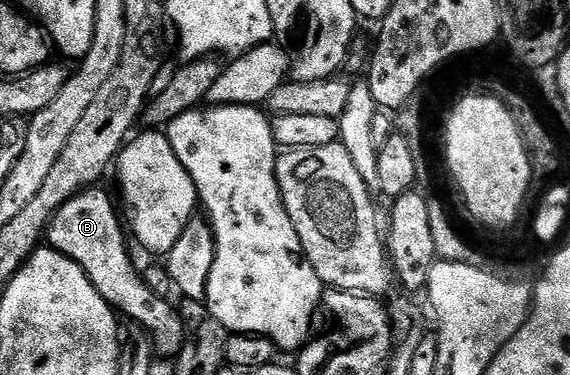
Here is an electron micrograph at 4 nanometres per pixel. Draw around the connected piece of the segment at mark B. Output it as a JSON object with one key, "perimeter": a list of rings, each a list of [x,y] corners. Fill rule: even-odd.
{"perimeter":[[[90,188],[67,200],[67,204],[63,204],[63,208],[55,212],[55,216],[49,221],[47,242],[52,249],[58,250],[60,254],[79,264],[79,268],[83,268],[87,280],[91,280],[99,296],[103,296],[103,300],[114,311],[122,315],[125,313],[131,321],[138,322],[153,337],[153,346],[159,353],[176,355],[183,341],[180,313],[175,306],[173,310],[174,303],[170,299],[155,296],[155,292],[151,292],[145,282],[142,271],[133,267],[125,234],[127,238],[127,230],[119,217],[118,207],[117,210],[113,207],[112,200],[101,188]]]}

